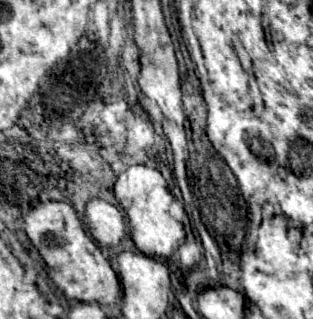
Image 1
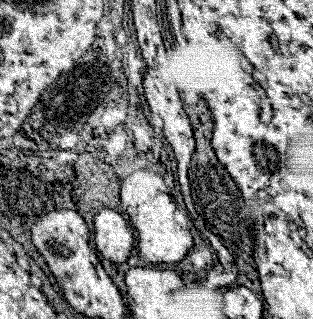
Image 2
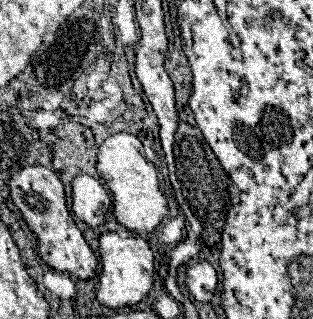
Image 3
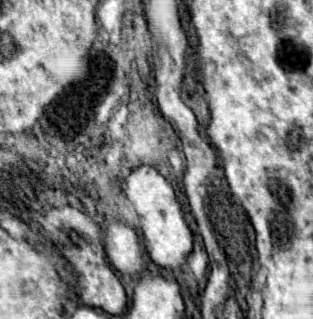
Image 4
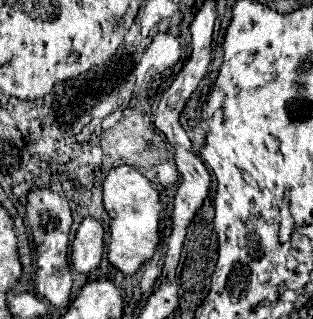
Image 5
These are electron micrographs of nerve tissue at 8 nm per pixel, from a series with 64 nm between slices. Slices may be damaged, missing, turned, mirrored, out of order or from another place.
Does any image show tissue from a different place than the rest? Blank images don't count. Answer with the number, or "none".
none

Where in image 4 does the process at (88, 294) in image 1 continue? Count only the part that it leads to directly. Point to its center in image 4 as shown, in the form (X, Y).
(73, 232)

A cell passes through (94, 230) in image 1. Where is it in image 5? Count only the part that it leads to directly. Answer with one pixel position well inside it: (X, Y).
(88, 245)

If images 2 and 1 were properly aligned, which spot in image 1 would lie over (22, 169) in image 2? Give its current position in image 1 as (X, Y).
(18, 162)

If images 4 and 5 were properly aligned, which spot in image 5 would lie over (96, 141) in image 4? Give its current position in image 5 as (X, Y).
(86, 132)

